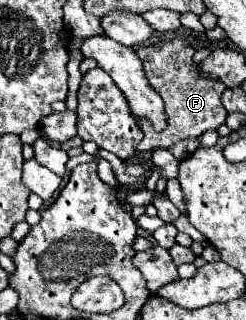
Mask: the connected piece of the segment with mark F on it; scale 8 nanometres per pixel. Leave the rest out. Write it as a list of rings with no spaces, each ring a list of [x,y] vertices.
[[[176,37],[172,41],[164,41],[158,45],[138,47],[136,53],[144,65],[144,73],[148,77],[152,89],[156,89],[156,93],[162,97],[164,111],[168,117],[166,129],[154,131],[152,125],[148,125],[148,121],[144,121],[144,117],[134,115],[134,119],[138,121],[138,127],[144,131],[144,139],[138,145],[138,151],[170,149],[178,141],[194,139],[194,137],[202,135],[204,131],[218,129],[226,121],[228,111],[222,105],[222,93],[226,91],[226,85],[216,81],[216,77],[204,77],[202,73],[198,73],[200,63],[194,63],[194,59],[192,59],[194,47],[186,39]]]

